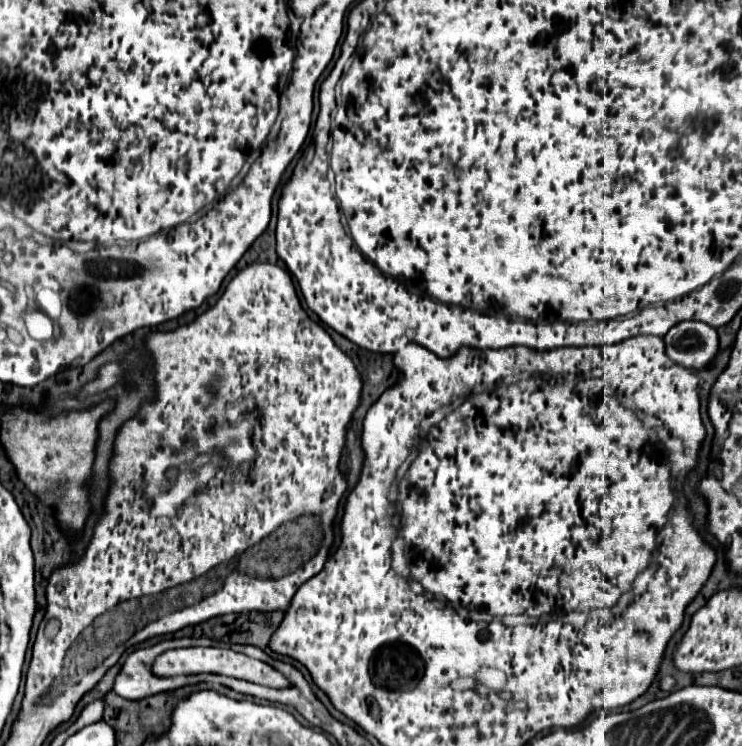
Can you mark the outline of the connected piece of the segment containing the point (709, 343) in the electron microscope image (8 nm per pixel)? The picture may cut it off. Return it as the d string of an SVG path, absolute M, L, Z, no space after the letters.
M678 322L662 340L666 356L686 368L704 368L718 352L716 330L702 322Z

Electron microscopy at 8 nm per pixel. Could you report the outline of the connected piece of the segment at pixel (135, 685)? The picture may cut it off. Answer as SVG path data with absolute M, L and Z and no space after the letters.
M162 640L150 648L138 648L130 652L114 680L112 690L118 696L126 696L130 700L142 700L158 692L174 690L174 682L166 682L165 677L154 676L150 670L154 658L170 648L178 648L178 642Z

